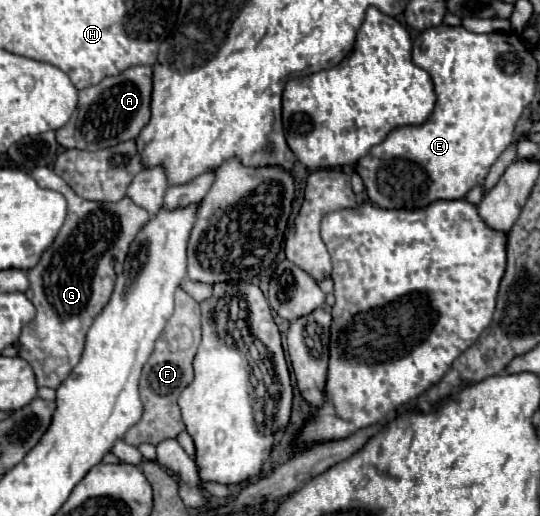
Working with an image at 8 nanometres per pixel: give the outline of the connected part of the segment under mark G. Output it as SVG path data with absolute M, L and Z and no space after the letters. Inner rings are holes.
M36 167L32 177L42 189L52 189L64 195L68 217L54 243L42 253L38 265L28 271L30 287L26 297L34 303L36 317L22 329L16 345L18 357L32 365L36 385L56 389L78 363L84 351L86 331L112 295L116 281L114 257L126 257L128 247L138 231L150 221L150 215L128 197L118 203L86 201L78 197L50 167Z

